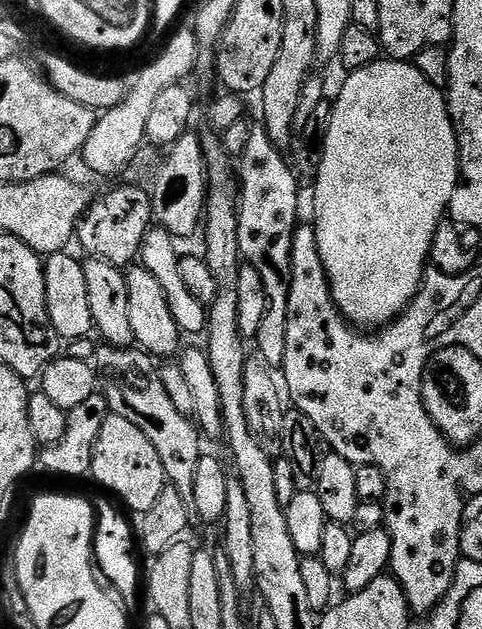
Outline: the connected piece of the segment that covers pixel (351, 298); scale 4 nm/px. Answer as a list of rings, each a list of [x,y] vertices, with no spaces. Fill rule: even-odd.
[[[382,59],[376,61],[374,65],[368,65],[363,67],[359,71],[349,73],[346,76],[346,81],[342,83],[341,90],[337,93],[337,101],[332,102],[333,114],[329,120],[329,130],[327,131],[327,139],[325,140],[325,149],[323,150],[323,159],[320,165],[316,166],[315,173],[317,173],[317,186],[313,189],[313,218],[311,218],[311,224],[315,235],[317,236],[317,246],[319,247],[319,255],[323,259],[323,267],[325,268],[325,274],[329,276],[329,286],[331,287],[331,295],[333,296],[333,302],[337,304],[337,308],[340,309],[341,314],[345,316],[345,320],[354,327],[365,327],[361,325],[377,325],[373,327],[384,327],[391,321],[397,320],[401,316],[403,310],[413,302],[413,296],[421,290],[421,282],[425,280],[425,271],[430,264],[429,252],[431,251],[431,243],[435,239],[435,231],[439,227],[441,221],[446,220],[449,212],[449,204],[451,203],[451,195],[455,195],[455,187],[459,180],[459,174],[461,171],[461,156],[457,150],[457,132],[453,126],[453,120],[449,114],[449,102],[446,94],[440,89],[436,89],[432,83],[423,76],[422,73],[417,70],[416,64],[409,61],[398,61],[396,59]]]

